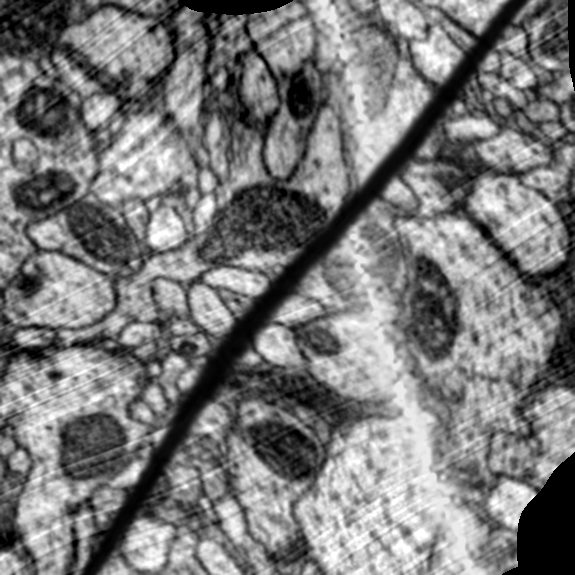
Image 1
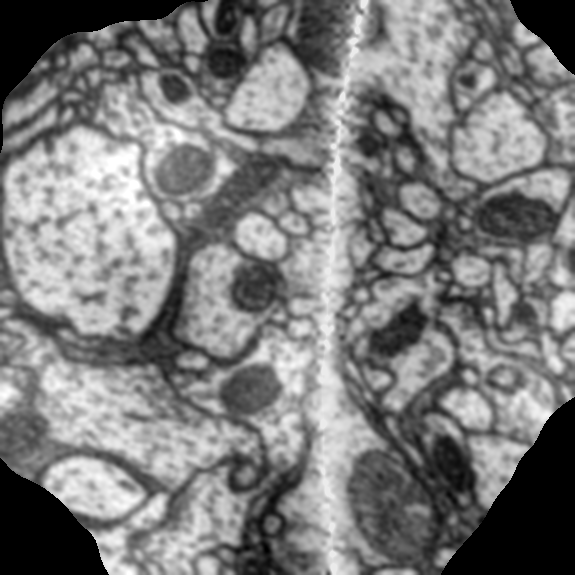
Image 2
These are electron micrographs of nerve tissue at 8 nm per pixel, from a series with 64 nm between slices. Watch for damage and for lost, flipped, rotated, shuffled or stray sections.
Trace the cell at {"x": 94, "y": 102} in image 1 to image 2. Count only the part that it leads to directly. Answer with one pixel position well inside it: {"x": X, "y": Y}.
{"x": 567, "y": 312}

